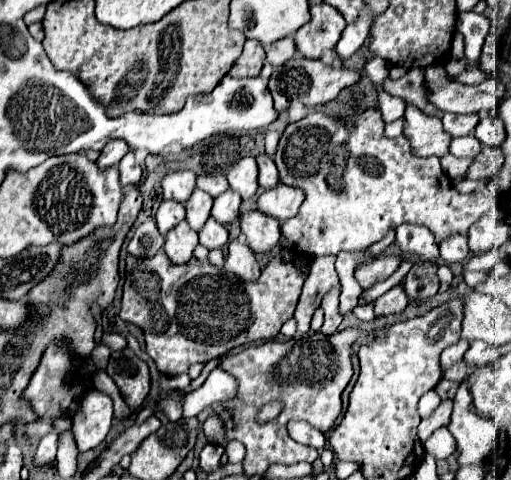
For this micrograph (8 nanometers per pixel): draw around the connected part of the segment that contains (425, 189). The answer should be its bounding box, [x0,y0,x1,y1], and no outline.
[274,110,490,258]

